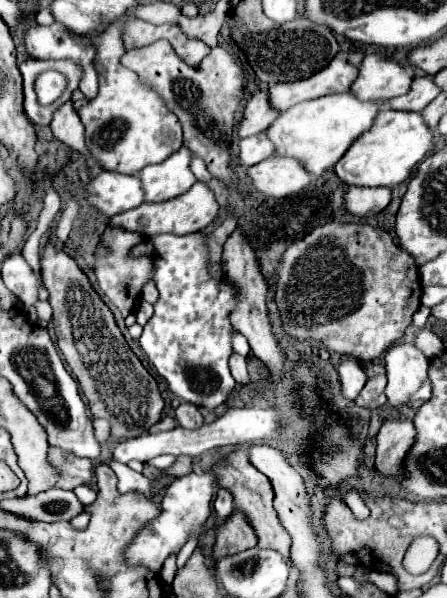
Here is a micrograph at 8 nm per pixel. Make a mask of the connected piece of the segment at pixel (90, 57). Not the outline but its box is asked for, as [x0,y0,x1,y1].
[24,23,98,99]

